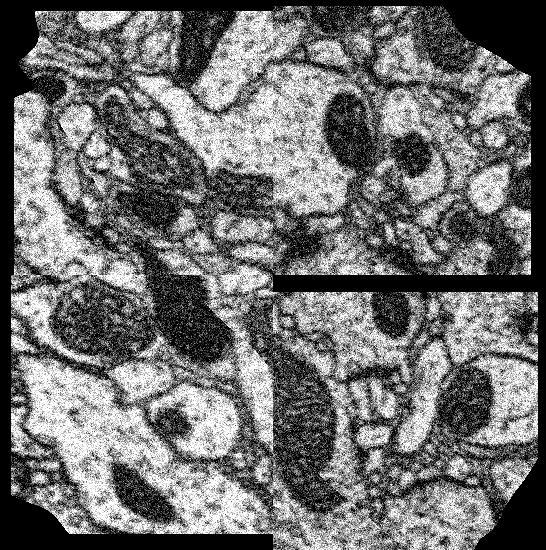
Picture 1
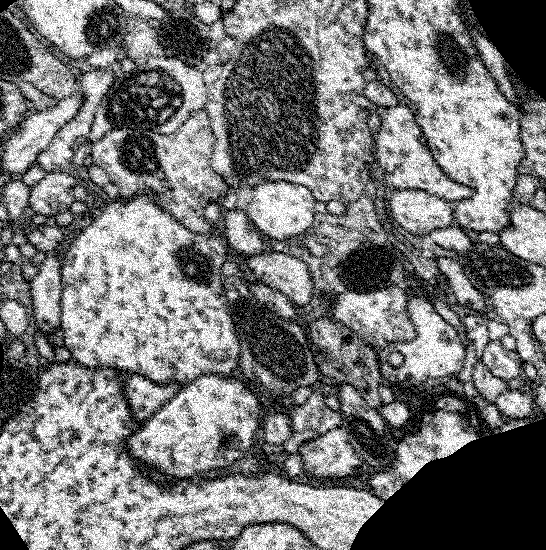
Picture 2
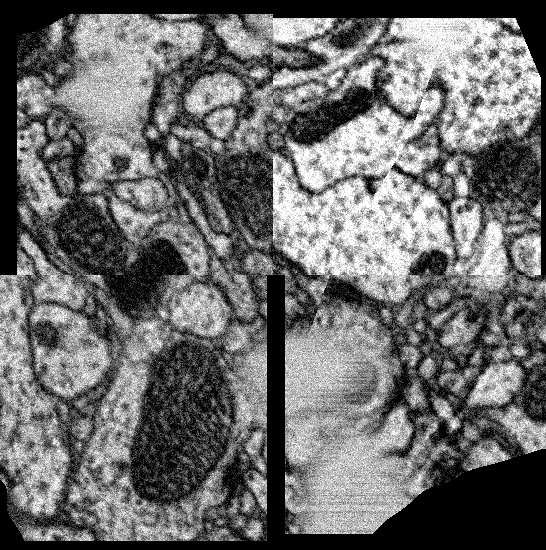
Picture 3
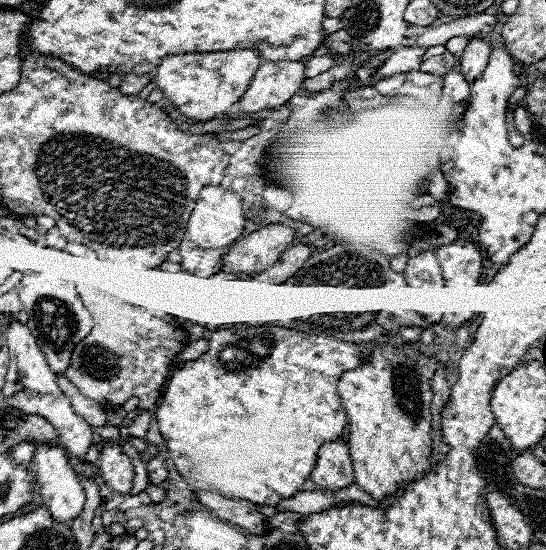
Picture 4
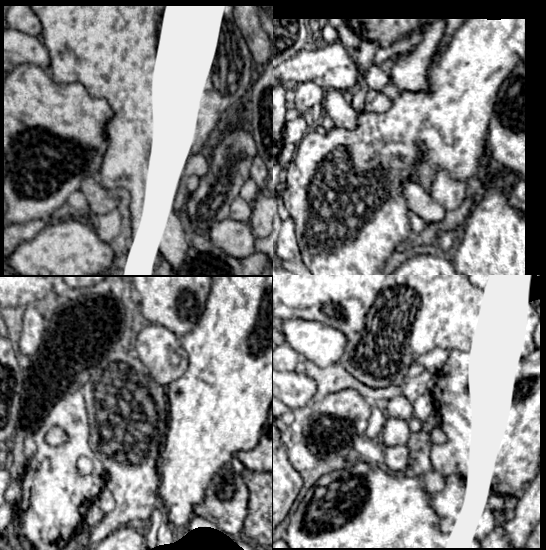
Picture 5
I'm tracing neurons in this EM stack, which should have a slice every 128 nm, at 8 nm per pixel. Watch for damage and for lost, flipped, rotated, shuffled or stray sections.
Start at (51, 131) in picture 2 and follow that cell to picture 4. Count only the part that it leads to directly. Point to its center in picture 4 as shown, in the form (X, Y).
(63, 492)

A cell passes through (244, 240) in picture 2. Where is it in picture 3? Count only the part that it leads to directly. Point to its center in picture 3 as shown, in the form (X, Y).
(239, 337)

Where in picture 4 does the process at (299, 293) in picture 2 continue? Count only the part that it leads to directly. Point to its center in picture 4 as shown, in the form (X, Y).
(247, 255)

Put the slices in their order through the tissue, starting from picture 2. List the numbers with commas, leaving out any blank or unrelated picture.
2, 4, 3, 1, 5

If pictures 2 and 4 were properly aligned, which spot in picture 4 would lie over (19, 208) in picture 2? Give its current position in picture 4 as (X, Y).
(113, 499)

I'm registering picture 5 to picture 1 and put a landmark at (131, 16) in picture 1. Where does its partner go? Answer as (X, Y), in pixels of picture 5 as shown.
(87, 227)

